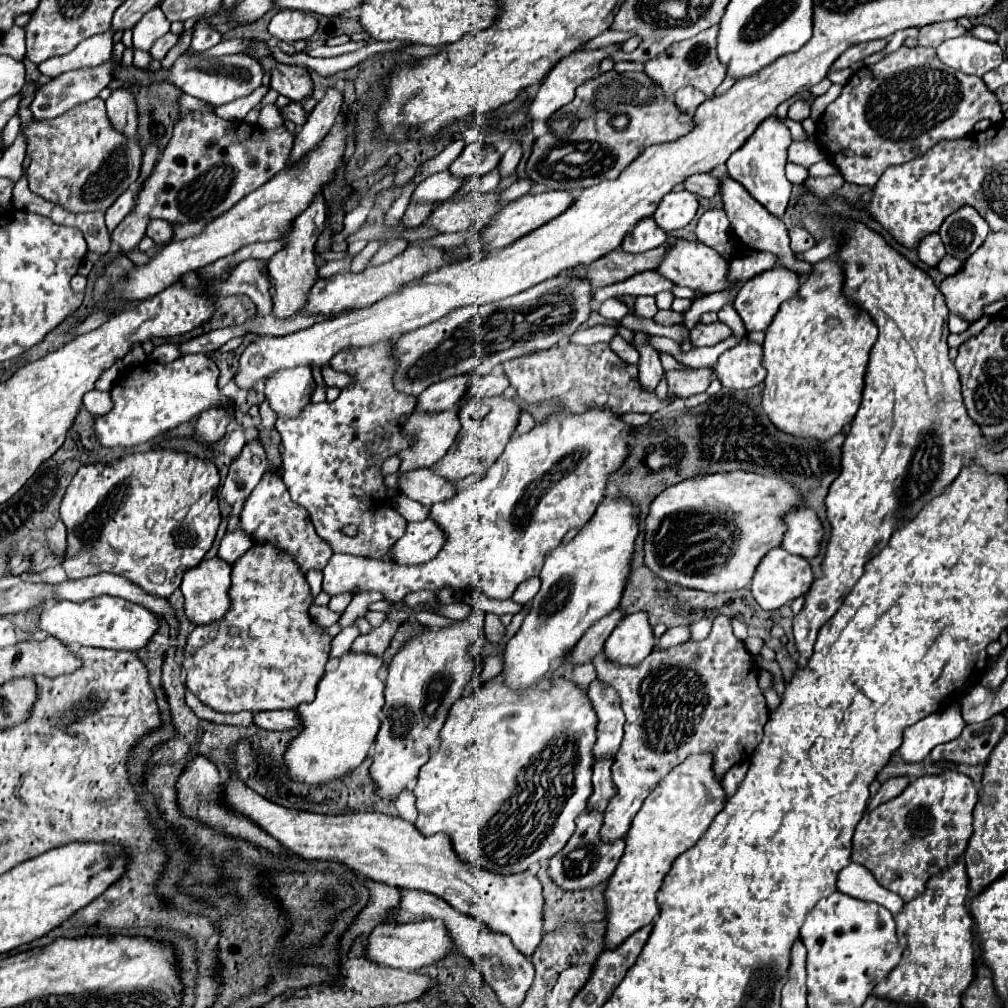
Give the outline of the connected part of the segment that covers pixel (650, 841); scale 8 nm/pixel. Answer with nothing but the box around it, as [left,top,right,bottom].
[605,754,725,950]

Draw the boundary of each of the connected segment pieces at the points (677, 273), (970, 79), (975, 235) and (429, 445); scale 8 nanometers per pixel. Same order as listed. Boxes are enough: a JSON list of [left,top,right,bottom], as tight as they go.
[[655,238,733,294],[817,46,1003,186],[939,206,989,260],[395,410,459,472]]

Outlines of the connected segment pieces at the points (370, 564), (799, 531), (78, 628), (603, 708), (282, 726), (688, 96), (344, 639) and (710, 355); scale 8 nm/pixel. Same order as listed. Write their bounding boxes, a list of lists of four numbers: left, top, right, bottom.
[[323,410,631,604],[781,506,823,558],[37,596,159,650],[589,680,625,762],[253,710,299,730],[675,88,705,116],[329,626,359,658],[647,336,739,368]]

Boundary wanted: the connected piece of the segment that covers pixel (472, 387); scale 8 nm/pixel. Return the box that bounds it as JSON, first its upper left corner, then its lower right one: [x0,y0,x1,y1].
[463,372,509,402]

